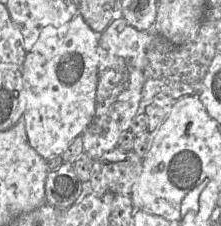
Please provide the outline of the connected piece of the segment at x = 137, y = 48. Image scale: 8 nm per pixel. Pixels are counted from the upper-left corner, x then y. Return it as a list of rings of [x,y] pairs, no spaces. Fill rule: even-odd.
[[[123,18],[113,20],[99,35],[96,110],[92,121],[81,135],[83,153],[93,160],[116,148],[122,133],[130,129],[134,117],[139,113],[146,52],[152,36],[152,31],[137,30]]]

